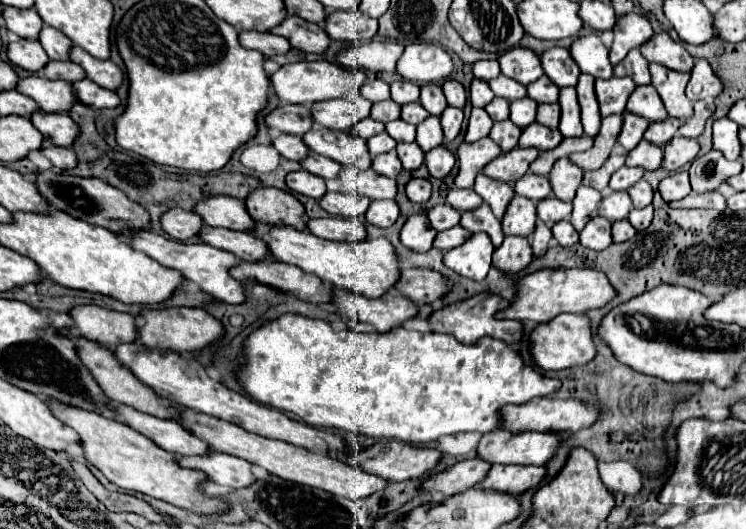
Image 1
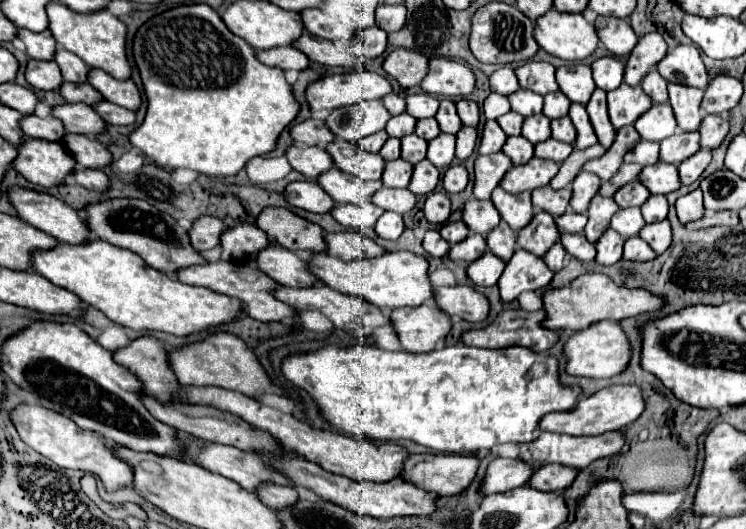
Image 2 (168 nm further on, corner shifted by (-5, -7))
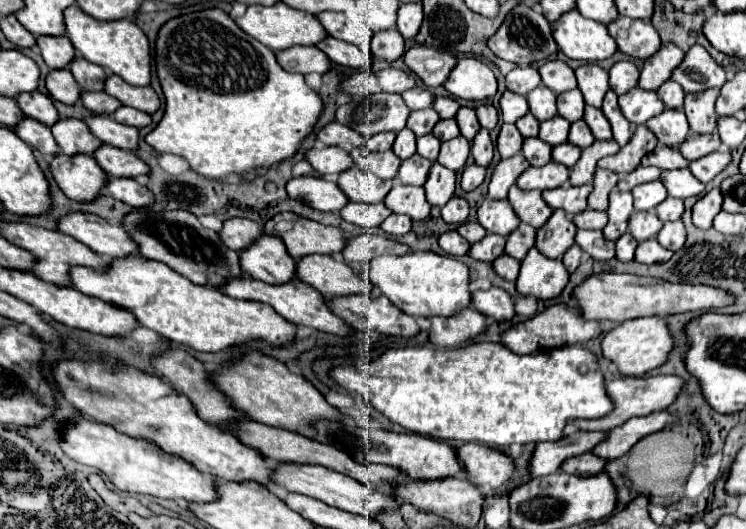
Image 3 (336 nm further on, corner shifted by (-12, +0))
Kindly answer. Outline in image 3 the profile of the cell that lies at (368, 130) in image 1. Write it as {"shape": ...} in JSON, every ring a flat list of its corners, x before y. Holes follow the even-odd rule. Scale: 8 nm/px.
{"shape":[[390,131,376,133,374,137,370,137,370,139,368,139,366,147,368,147,370,151,388,151,388,149,392,149,394,137,396,137,396,133,390,133]]}

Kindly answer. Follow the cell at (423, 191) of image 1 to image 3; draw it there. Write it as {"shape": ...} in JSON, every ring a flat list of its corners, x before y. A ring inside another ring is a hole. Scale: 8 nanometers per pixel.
{"shape":[[452,197,452,199,442,207,442,219,444,219,446,223,456,223,456,225,460,225,460,223,466,221,468,211,470,211,470,209,468,209,466,199,462,199,462,197]]}

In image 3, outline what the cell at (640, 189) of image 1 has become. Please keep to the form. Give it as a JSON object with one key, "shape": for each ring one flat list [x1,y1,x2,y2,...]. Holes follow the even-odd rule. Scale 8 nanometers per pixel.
{"shape":[[666,197,654,211,656,211,658,219,660,219,662,223,666,223,666,221,676,221,676,219,680,219,682,213,684,213,684,205,682,205,680,199]]}

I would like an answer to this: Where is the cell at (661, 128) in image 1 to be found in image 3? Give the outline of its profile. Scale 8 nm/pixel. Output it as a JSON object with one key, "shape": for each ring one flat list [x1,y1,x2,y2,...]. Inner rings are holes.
{"shape":[[688,133,688,137,684,139,684,143,680,143,678,151,688,159,688,161,694,161,694,159,700,159,712,151,716,151,720,147,720,137,718,133]]}

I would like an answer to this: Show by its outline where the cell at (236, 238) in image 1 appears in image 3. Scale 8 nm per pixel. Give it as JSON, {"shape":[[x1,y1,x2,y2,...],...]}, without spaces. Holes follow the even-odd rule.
{"shape":[[306,255,296,259,296,277,324,295,362,293,374,297,376,291,350,265,334,261,330,255]]}

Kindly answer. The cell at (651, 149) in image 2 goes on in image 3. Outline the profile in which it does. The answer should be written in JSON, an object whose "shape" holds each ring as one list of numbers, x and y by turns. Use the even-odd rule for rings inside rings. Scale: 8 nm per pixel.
{"shape":[[656,145,652,153,642,157,642,165,654,165,658,169,680,169,680,167,688,167,690,163,680,155,676,147]]}

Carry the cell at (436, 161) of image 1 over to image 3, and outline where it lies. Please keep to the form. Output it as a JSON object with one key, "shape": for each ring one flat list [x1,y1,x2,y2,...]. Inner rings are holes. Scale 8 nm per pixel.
{"shape":[[468,165,464,167,462,171,462,177,460,177,460,187,468,193,468,191,474,191,486,177,486,169,484,167,478,167,478,165]]}

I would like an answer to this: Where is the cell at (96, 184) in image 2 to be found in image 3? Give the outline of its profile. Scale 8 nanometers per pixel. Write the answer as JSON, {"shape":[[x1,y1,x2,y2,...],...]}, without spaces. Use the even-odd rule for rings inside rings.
{"shape":[[108,175,106,191,110,197,128,203,130,207,148,207,154,203,152,193,130,177,112,177]]}

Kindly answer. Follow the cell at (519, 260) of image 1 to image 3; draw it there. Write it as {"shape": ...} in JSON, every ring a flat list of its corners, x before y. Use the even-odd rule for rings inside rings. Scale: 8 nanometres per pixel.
{"shape":[[532,247,520,265,516,291,522,295,534,295,536,299,552,299,562,293,568,277,570,275,560,259,548,259]]}

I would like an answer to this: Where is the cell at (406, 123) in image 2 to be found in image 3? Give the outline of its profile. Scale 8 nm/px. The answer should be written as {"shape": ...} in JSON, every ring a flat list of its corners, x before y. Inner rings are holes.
{"shape":[[424,109,424,111,412,111,408,115,408,121,406,121,406,127,412,129,416,133,416,137,422,137,426,133,432,131,432,125,436,125,438,121,438,113,434,109]]}

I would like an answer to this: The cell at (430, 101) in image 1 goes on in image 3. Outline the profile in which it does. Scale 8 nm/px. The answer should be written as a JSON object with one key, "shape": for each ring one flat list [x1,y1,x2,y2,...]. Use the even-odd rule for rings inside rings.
{"shape":[[460,107,456,113,456,121,460,127,460,133,470,141,476,135,476,129,480,129,480,123,476,119,476,113,472,107]]}

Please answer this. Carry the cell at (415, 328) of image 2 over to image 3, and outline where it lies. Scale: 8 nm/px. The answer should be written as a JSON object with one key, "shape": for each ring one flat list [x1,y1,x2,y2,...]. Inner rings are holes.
{"shape":[[468,307,450,317,428,317,430,331,428,341,436,347,458,347,466,339,486,329,486,317,476,309]]}

